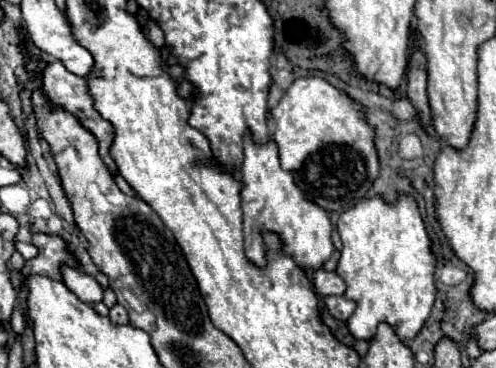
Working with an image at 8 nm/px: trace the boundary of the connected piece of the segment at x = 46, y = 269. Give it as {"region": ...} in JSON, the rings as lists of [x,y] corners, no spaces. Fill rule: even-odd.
{"region":[[[35,233],[33,237],[31,237],[31,243],[39,249],[39,255],[37,257],[33,257],[33,259],[29,259],[27,263],[25,263],[25,267],[23,267],[23,271],[21,271],[21,277],[23,277],[23,281],[27,279],[27,277],[31,277],[31,275],[45,275],[45,277],[49,277],[49,279],[55,279],[55,281],[63,281],[63,275],[61,275],[61,269],[67,265],[67,267],[77,267],[77,269],[81,269],[81,265],[79,265],[79,259],[73,255],[73,251],[69,251],[67,249],[67,243],[59,237],[59,235],[47,235],[47,233]]]}

